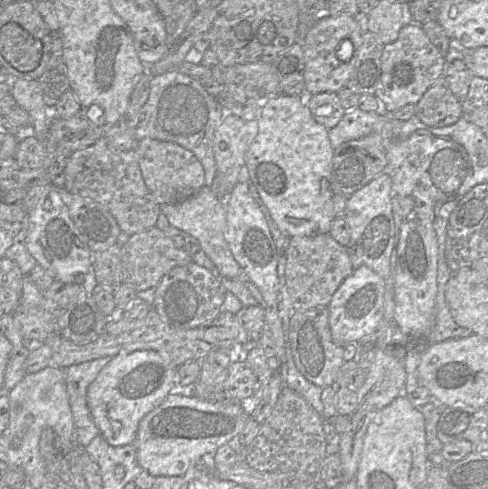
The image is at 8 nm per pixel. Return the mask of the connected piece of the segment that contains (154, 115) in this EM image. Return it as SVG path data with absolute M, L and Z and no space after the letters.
M176 70L152 76L149 84L150 91L146 103L136 115L127 119L133 138L135 141L149 137L173 142L190 150L202 164L205 186L210 188L216 175L214 134L225 118L226 110L207 92L198 79Z

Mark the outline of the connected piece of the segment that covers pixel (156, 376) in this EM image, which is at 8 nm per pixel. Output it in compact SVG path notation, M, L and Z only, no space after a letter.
M138 350L118 353L101 369L87 389L87 404L94 423L111 446L135 442L141 419L175 387L177 367L157 351Z

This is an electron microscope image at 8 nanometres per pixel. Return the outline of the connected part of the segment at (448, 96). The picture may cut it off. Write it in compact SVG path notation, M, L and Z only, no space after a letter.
M443 77L425 92L415 107L416 116L435 128L453 125L463 115L461 101L451 92Z

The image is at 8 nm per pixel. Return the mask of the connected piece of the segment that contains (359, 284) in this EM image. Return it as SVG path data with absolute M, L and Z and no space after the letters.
M360 266L344 279L328 304L329 327L335 342L341 346L358 343L377 331L384 313L385 281L367 266Z

